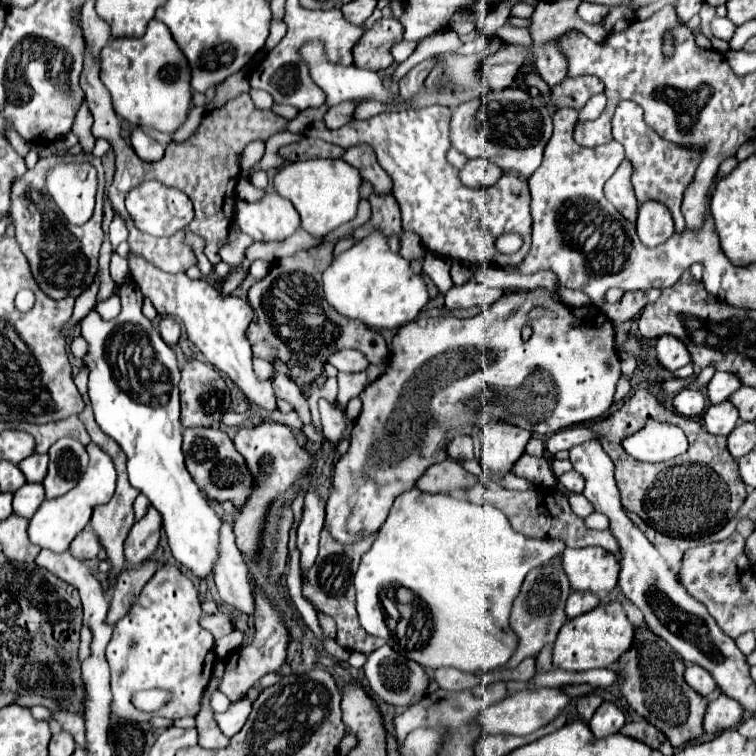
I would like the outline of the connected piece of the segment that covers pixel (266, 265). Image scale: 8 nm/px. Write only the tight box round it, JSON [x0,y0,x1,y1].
[250,260,270,280]

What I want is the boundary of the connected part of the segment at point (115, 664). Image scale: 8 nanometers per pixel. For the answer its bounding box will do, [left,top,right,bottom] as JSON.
[106,564,216,722]

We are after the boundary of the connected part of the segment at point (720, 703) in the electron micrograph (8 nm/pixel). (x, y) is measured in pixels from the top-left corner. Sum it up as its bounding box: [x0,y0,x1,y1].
[704,694,744,736]

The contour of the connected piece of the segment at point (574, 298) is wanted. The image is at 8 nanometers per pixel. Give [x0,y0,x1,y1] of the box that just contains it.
[556,284,590,308]

